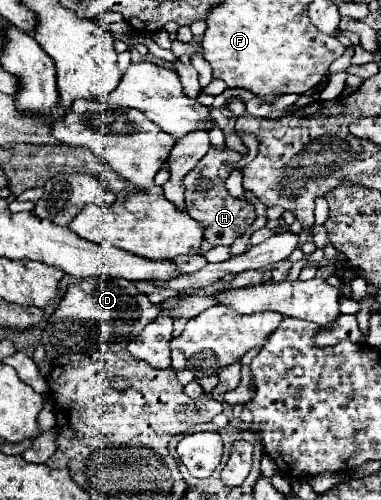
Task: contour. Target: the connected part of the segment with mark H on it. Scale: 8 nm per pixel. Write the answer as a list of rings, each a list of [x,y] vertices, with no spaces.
[[[211,147],[207,155],[197,163],[197,167],[185,177],[185,209],[195,221],[203,225],[205,239],[213,245],[229,247],[255,221],[255,207],[249,201],[239,201],[231,197],[225,189],[225,179],[239,159],[241,155],[231,149],[219,151]]]

